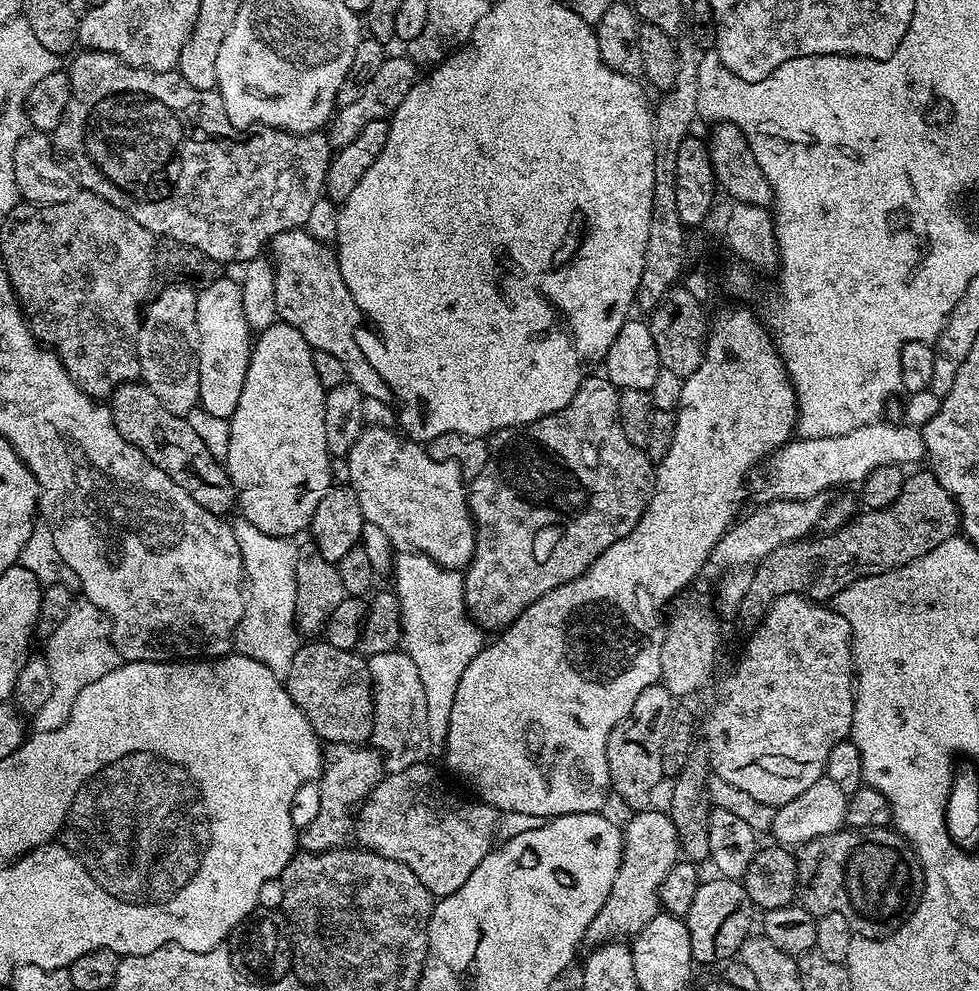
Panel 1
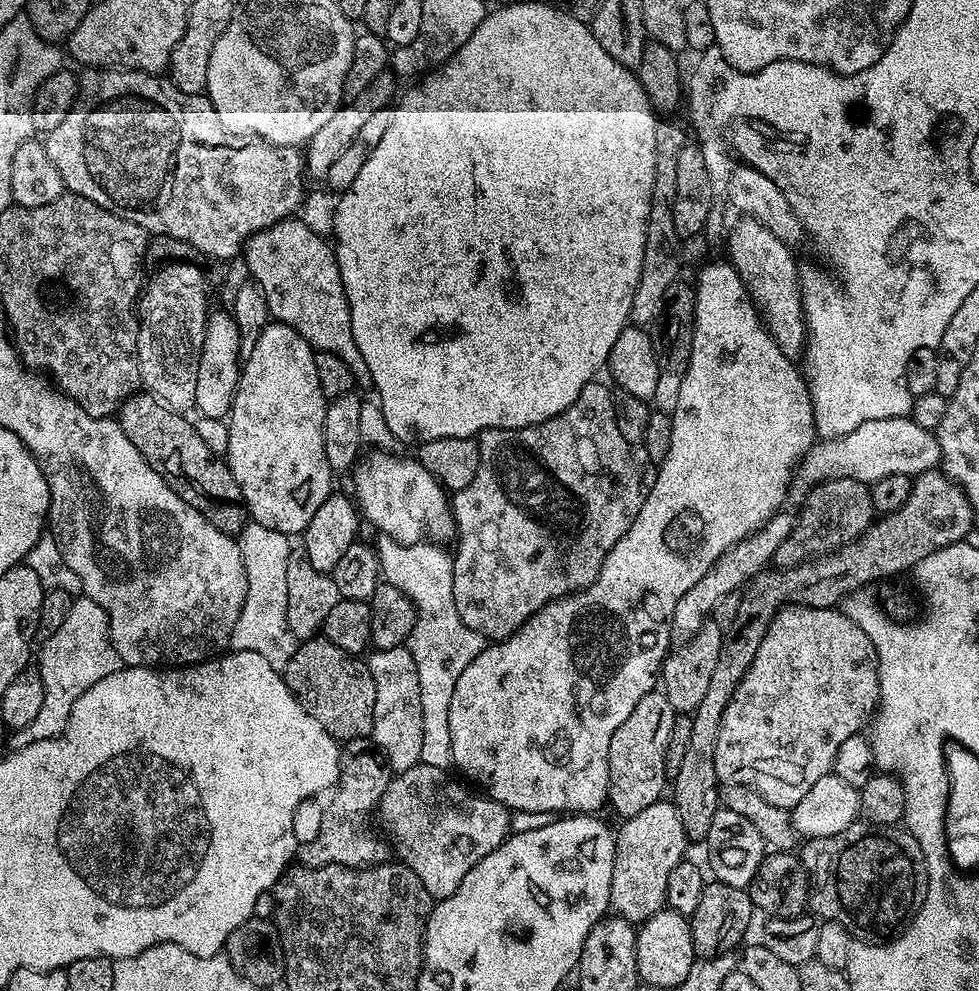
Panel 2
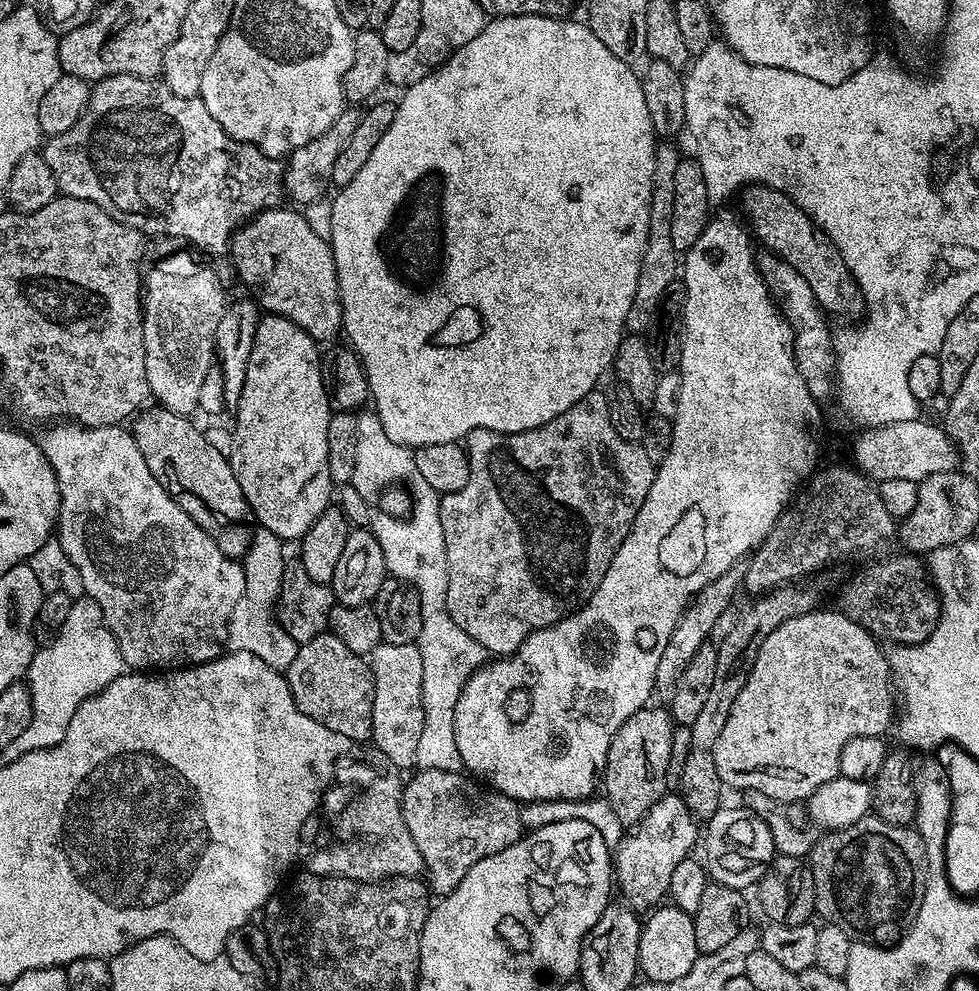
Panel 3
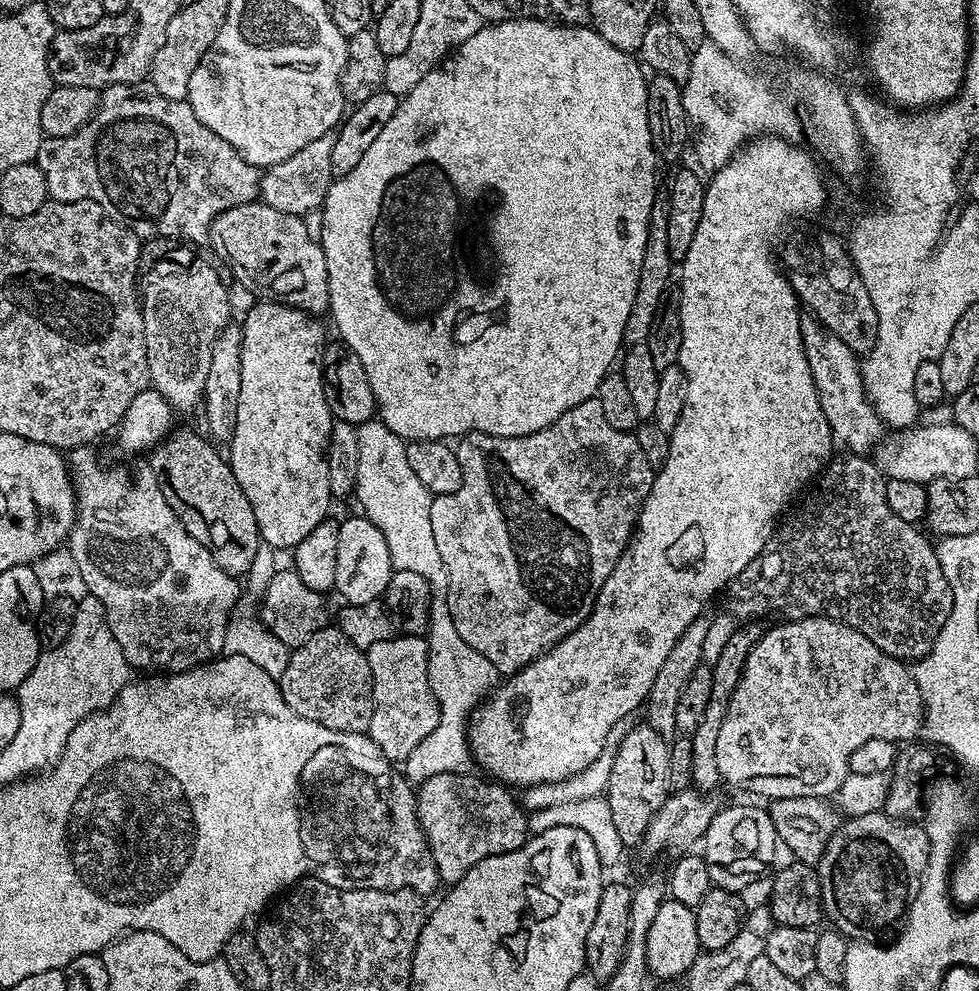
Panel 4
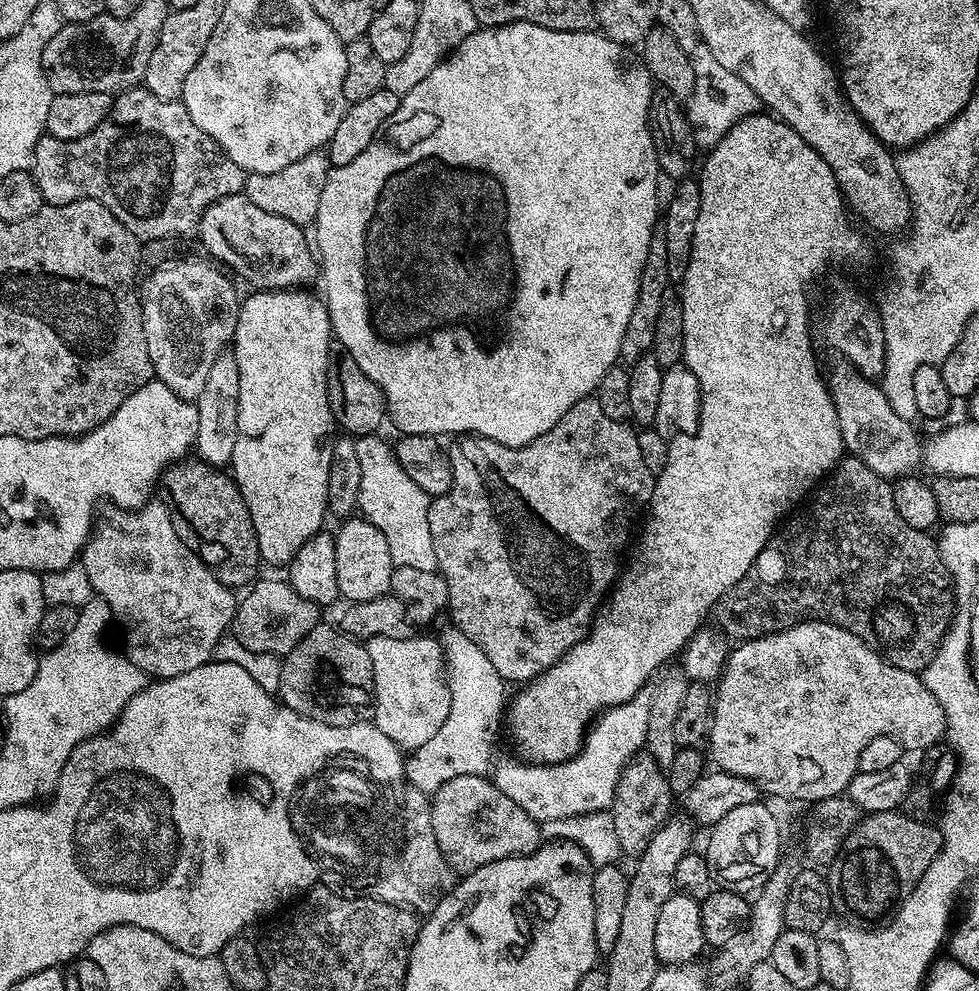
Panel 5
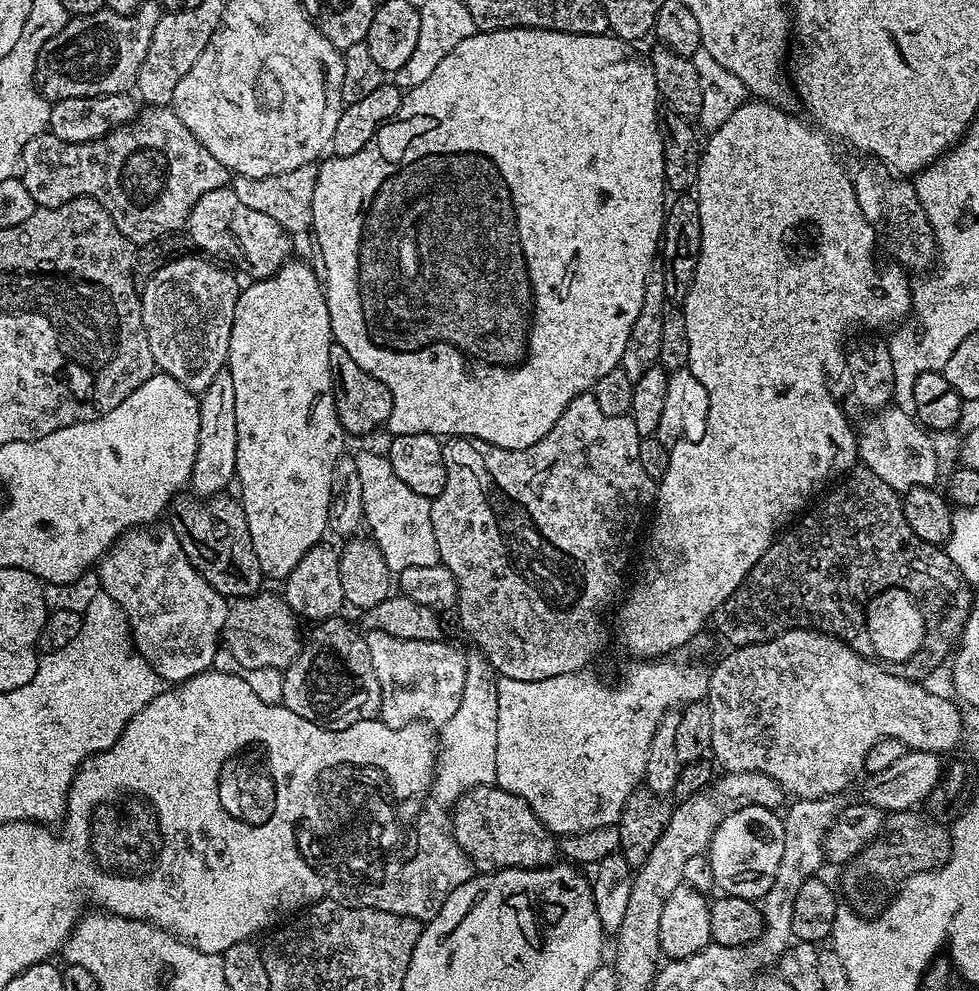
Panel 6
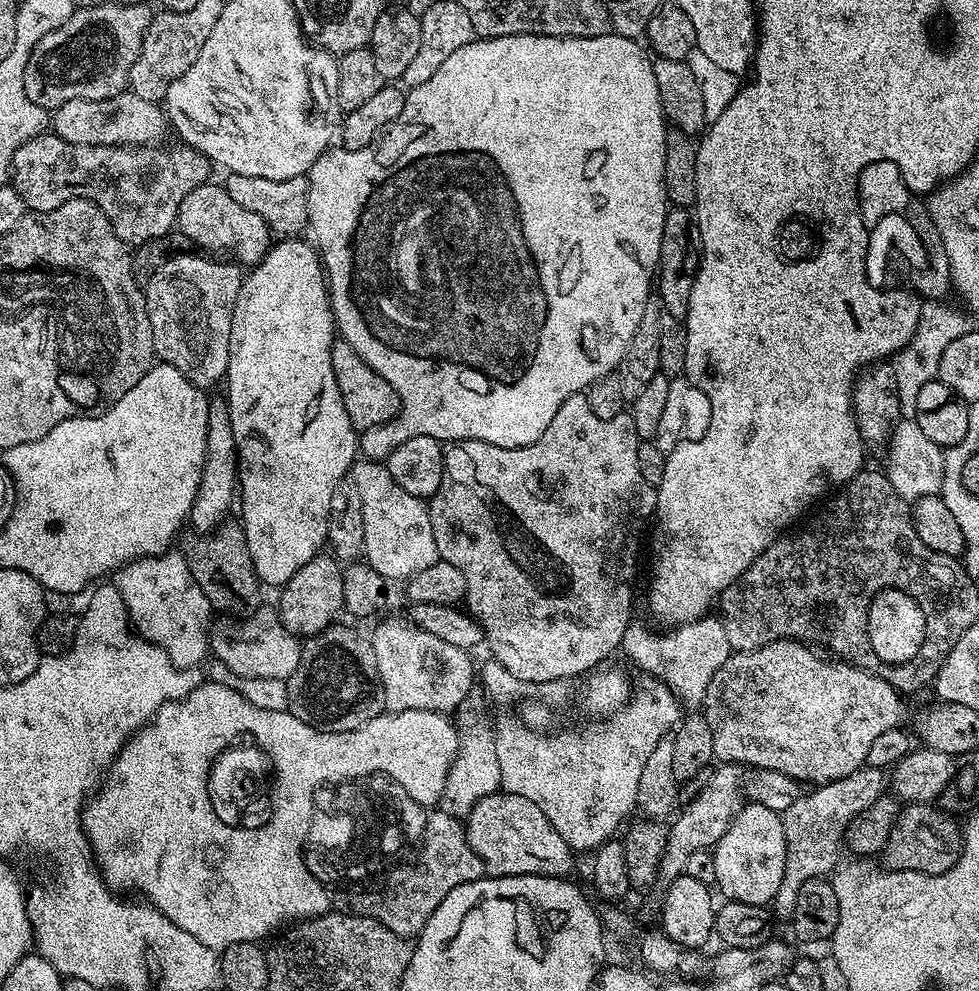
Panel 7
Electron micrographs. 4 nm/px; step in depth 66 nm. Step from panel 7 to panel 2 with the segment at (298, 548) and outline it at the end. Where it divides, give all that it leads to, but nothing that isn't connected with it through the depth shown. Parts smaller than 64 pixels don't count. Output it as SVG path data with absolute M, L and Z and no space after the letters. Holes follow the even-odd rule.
M270 322L258 334L254 350L246 354L240 370L236 393L233 396L232 411L226 417L228 426L228 451L226 463L242 490L244 507L249 517L270 530L289 534L303 533L314 518L318 506L333 495L332 467L326 462L326 450L322 446L322 422L326 401L322 386L318 386L318 369L314 366L316 352L312 345L290 326Z

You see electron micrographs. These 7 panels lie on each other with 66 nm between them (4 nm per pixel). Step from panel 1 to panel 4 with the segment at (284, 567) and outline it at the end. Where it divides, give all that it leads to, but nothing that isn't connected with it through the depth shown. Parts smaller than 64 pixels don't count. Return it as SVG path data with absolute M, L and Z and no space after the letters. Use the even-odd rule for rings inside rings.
M261 546L258 554L254 554L254 562L250 562L250 570L242 580L242 595L236 601L236 609L232 611L226 626L224 652L230 656L250 658L254 666L260 666L262 670L266 670L266 674L279 678L288 665L290 648L278 638L274 638L274 634L264 627L258 615L258 605L264 599L266 586L270 586L270 578L274 578L278 571L276 556L277 553L267 546Z

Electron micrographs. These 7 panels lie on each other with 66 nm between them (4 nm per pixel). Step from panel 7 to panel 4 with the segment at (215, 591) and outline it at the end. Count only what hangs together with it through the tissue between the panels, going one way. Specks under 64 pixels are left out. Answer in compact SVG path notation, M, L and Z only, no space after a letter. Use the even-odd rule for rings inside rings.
M173 431L151 449L152 472L160 493L170 502L170 510L178 514L182 526L190 538L198 538L206 550L230 575L243 577L254 562L254 554L262 546L258 522L254 522L254 510L234 478L231 463L216 453L217 445L211 439L199 436L196 432Z

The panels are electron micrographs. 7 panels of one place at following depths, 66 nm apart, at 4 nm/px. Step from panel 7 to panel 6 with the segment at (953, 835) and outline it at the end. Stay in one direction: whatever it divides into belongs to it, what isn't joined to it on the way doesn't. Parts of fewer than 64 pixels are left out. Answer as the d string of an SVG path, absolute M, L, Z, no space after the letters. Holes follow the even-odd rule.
M909 810L885 815L884 828L874 838L874 842L870 842L854 859L843 865L844 877L840 880L841 885L839 884L843 899L844 896L848 899L845 901L857 914L865 918L871 918L883 910L884 905L890 899L890 894L895 893L901 884L905 884L914 874L931 872L933 868L940 868L950 858L951 853L951 831L923 811Z

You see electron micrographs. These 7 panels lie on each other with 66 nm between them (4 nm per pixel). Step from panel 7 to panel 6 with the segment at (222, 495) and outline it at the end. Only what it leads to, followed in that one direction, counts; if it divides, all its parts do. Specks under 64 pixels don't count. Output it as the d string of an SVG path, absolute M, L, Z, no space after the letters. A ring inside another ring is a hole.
M225 370L214 374L206 390L199 393L200 421L198 422L198 454L194 454L194 470L190 488L197 497L219 496L236 475L238 434L234 422L234 378Z

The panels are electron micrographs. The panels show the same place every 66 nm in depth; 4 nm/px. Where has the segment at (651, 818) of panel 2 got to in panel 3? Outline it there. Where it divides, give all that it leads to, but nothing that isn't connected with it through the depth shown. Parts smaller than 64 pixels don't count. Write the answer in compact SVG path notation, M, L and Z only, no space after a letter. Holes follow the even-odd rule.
M665 794L641 820L627 829L614 850L614 884L624 891L623 903L637 913L644 914L657 907L667 897L670 877L678 862L693 855L698 821L690 814L679 794Z

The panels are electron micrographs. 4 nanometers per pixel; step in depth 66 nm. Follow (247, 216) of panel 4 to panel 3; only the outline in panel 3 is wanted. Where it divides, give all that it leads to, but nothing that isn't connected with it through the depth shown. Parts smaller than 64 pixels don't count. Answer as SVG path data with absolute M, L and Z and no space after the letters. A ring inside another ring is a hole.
M292 206L284 207L266 208L233 232L230 245L232 264L241 282L253 292L249 293L265 313L286 318L306 330L306 334L310 334L313 340L323 342L335 332L339 333L344 322L332 245L312 229L311 222L300 213L303 211Z

